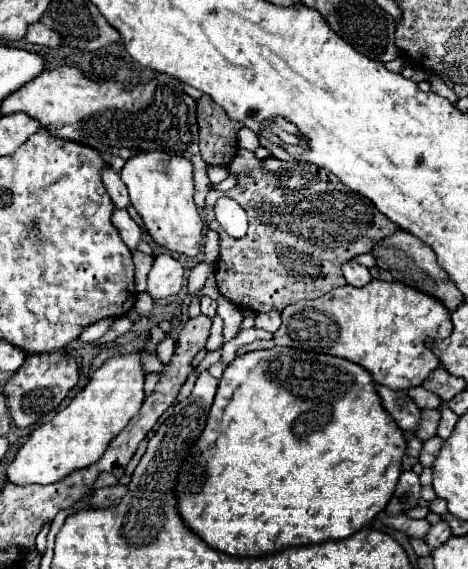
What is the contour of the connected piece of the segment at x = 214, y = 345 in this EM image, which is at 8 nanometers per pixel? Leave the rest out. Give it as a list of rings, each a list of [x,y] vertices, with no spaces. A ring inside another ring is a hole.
[[[217,315],[213,319],[213,327],[211,327],[211,335],[207,339],[205,351],[217,351],[223,345],[223,319]]]

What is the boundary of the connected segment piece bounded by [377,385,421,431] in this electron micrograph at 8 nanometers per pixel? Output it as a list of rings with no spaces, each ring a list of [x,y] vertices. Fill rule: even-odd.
[[[377,385],[377,395],[383,403],[383,409],[395,419],[395,423],[403,431],[413,431],[417,427],[421,409],[417,409],[417,405],[413,405],[411,397],[405,391],[393,391],[389,387]]]

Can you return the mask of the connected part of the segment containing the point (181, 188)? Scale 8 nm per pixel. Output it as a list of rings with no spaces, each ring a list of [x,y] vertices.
[[[139,153],[131,157],[121,179],[129,189],[131,205],[143,219],[151,239],[171,253],[197,257],[203,249],[203,219],[193,203],[193,171],[189,161],[169,153]]]

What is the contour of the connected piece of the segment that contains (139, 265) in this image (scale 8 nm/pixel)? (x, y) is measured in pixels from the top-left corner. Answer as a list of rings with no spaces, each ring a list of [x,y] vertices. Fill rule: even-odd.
[[[133,251],[135,283],[137,283],[137,289],[139,289],[141,293],[147,291],[147,273],[151,271],[153,261],[155,261],[155,255],[147,255],[147,253],[141,253],[141,251]]]

